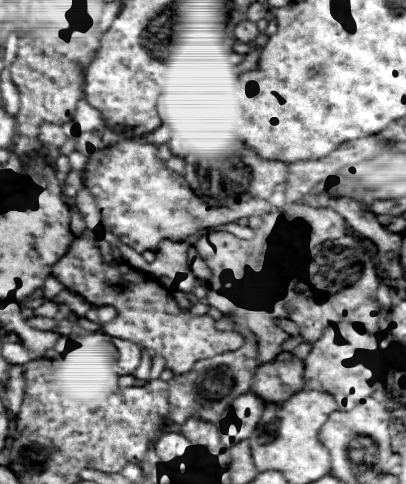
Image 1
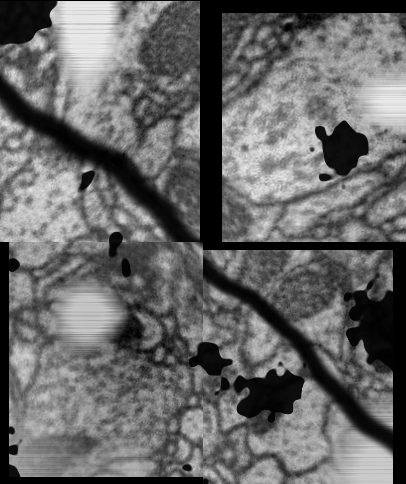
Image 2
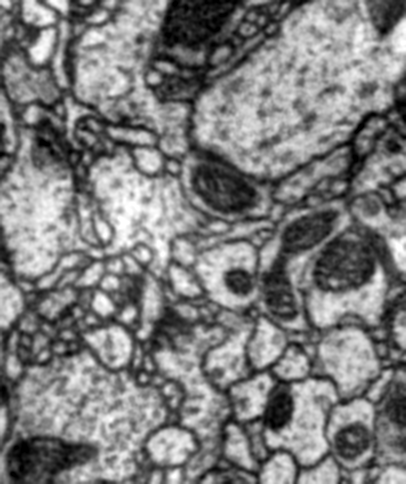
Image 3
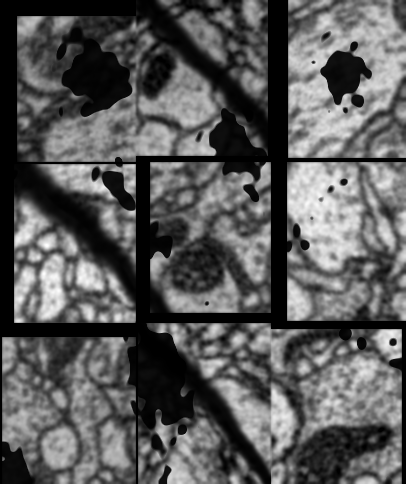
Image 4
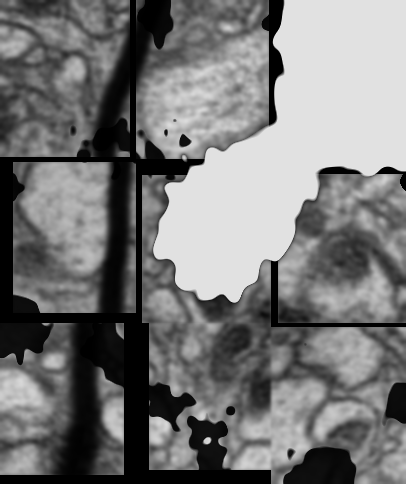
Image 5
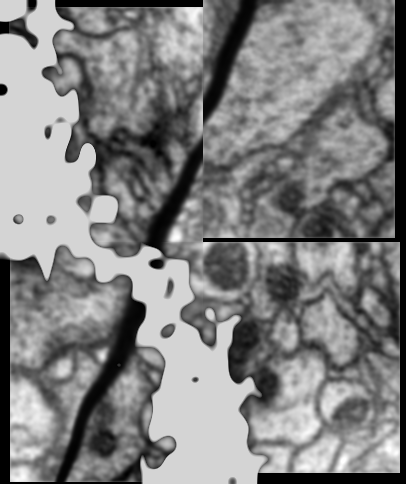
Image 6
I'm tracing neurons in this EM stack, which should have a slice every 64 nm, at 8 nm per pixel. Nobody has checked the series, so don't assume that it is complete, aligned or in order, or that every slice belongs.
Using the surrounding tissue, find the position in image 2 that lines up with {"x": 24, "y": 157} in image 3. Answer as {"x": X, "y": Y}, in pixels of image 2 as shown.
{"x": 36, "y": 149}

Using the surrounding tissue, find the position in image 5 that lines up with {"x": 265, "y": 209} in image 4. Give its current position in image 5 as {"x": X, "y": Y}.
{"x": 397, "y": 201}

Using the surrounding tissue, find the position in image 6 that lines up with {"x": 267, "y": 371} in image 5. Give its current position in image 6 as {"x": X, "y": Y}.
{"x": 271, "y": 369}

